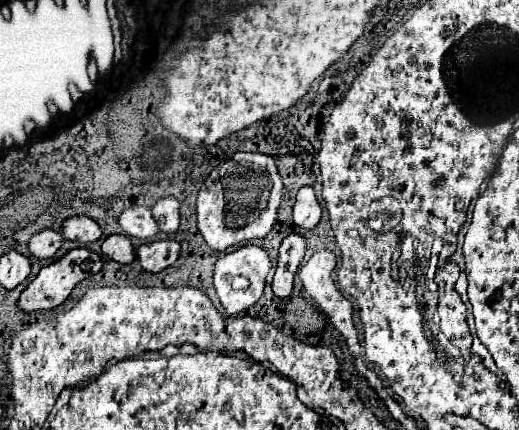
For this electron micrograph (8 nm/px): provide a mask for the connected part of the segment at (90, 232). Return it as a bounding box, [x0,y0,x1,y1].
[63,217,103,243]

